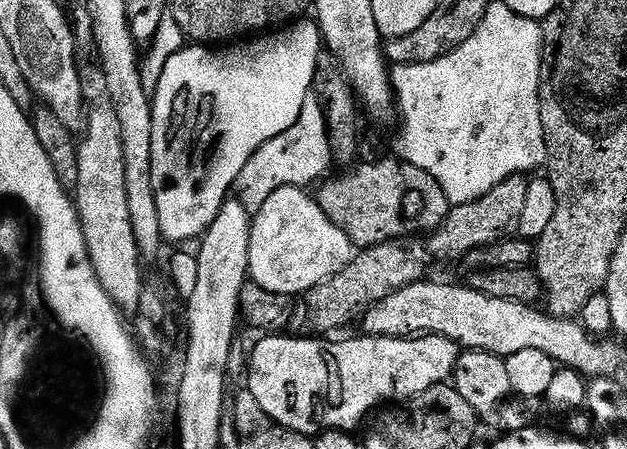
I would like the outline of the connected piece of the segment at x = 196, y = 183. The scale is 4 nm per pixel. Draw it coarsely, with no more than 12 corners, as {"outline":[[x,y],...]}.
{"outline":[[316,20],[167,59],[151,98],[166,242],[196,242],[301,118]]}

